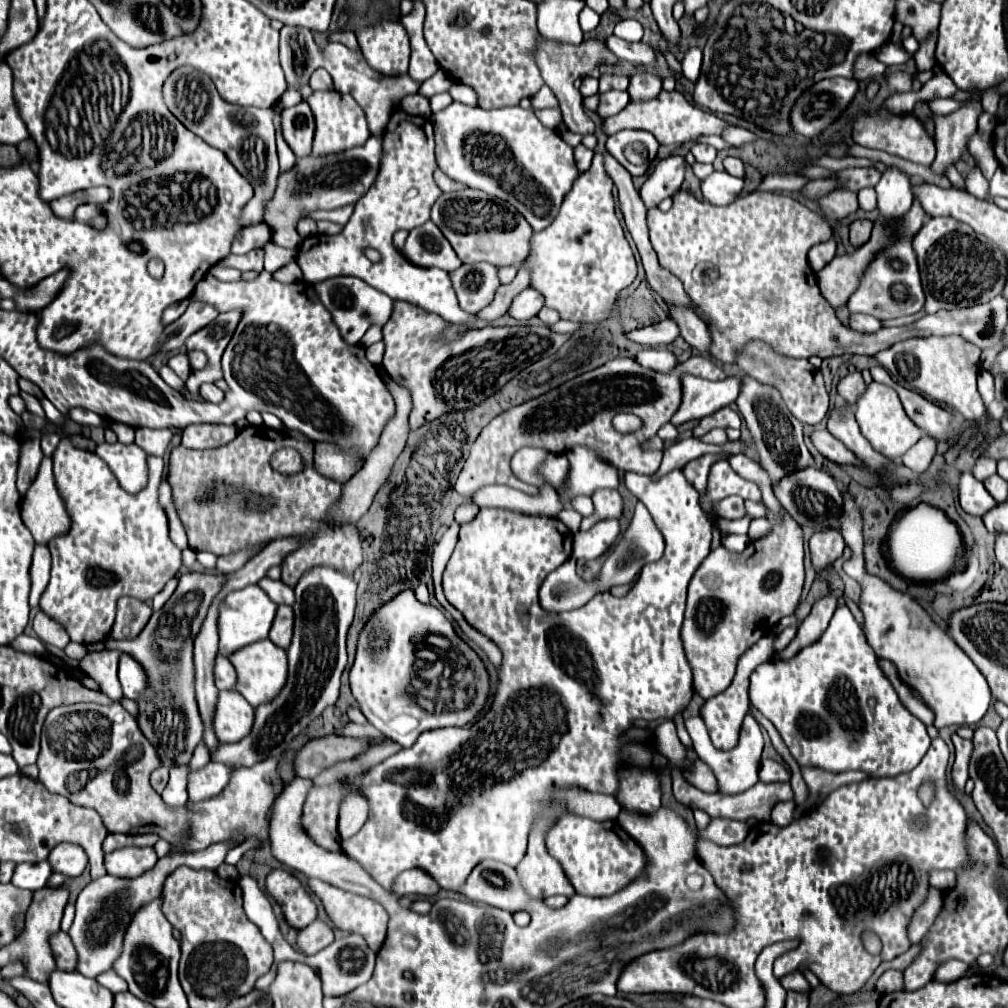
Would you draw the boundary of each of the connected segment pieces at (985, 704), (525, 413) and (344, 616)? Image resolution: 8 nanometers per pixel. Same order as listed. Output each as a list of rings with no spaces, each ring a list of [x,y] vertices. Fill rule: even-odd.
[[[841,489],[845,495],[845,507],[841,513],[839,531],[851,549],[851,559],[843,563],[843,571],[861,585],[861,601],[859,609],[863,613],[863,633],[869,645],[873,647],[879,659],[889,659],[895,663],[899,677],[905,685],[917,689],[925,703],[935,711],[935,727],[947,725],[973,725],[983,719],[991,703],[991,691],[981,675],[981,671],[973,665],[973,661],[963,653],[963,649],[941,629],[907,593],[901,593],[889,587],[879,577],[867,573],[863,561],[863,517],[857,507],[853,495],[847,489]],[[909,611],[917,613],[923,621],[923,627],[911,629]]]
[[[697,355],[679,363],[679,367],[669,373],[657,373],[641,367],[633,359],[617,357],[585,375],[579,375],[561,387],[525,401],[519,407],[513,407],[499,417],[495,417],[477,437],[469,459],[465,461],[455,489],[465,499],[473,495],[479,487],[505,483],[523,493],[537,493],[537,487],[519,481],[509,467],[509,461],[515,451],[521,447],[541,447],[551,453],[565,453],[567,447],[587,445],[599,451],[607,461],[611,461],[621,471],[633,471],[641,475],[653,475],[661,465],[661,451],[643,451],[641,443],[661,429],[661,425],[669,423],[675,411],[681,405],[681,373],[693,373],[695,377],[703,377],[709,381],[725,379],[727,375],[719,365],[711,361],[707,355]],[[617,413],[633,413],[643,421],[643,427],[633,433],[619,433],[611,427],[611,421]]]
[[[311,567],[297,581],[295,589],[295,629],[293,641],[287,647],[289,679],[281,695],[265,707],[255,707],[255,723],[251,733],[239,743],[219,743],[211,761],[229,763],[229,767],[251,767],[263,759],[279,757],[287,745],[329,705],[339,697],[339,677],[347,665],[345,637],[353,621],[357,583],[351,575],[333,571],[333,567]],[[283,735],[283,751],[281,751]]]

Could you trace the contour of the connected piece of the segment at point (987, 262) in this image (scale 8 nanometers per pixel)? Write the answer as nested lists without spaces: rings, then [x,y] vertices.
[[[931,217],[913,237],[913,249],[925,287],[925,313],[935,313],[945,303],[967,307],[979,303],[981,295],[989,291],[991,295],[999,295],[1005,287],[1007,263],[1001,249],[953,217]]]

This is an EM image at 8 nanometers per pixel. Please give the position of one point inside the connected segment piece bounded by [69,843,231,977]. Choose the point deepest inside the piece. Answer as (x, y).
(104, 907)

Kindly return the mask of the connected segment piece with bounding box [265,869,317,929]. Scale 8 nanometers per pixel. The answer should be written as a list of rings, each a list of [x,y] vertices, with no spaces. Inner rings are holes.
[[[273,869],[265,881],[267,893],[281,905],[289,927],[307,927],[317,917],[317,907],[305,887],[287,871]]]

